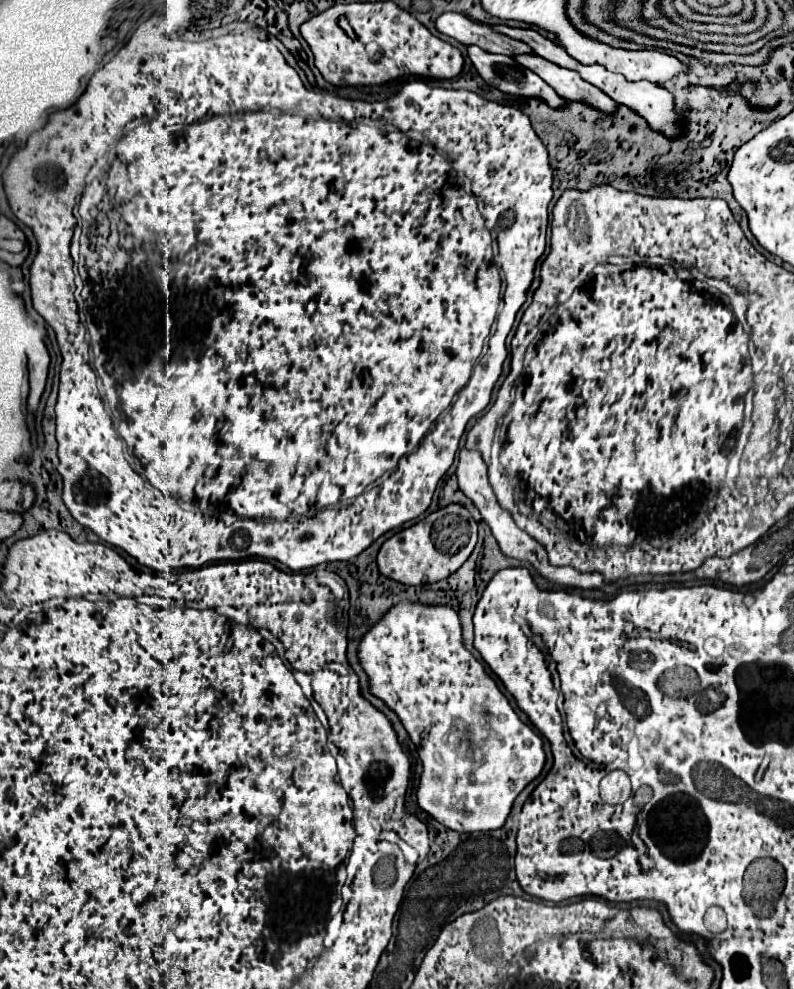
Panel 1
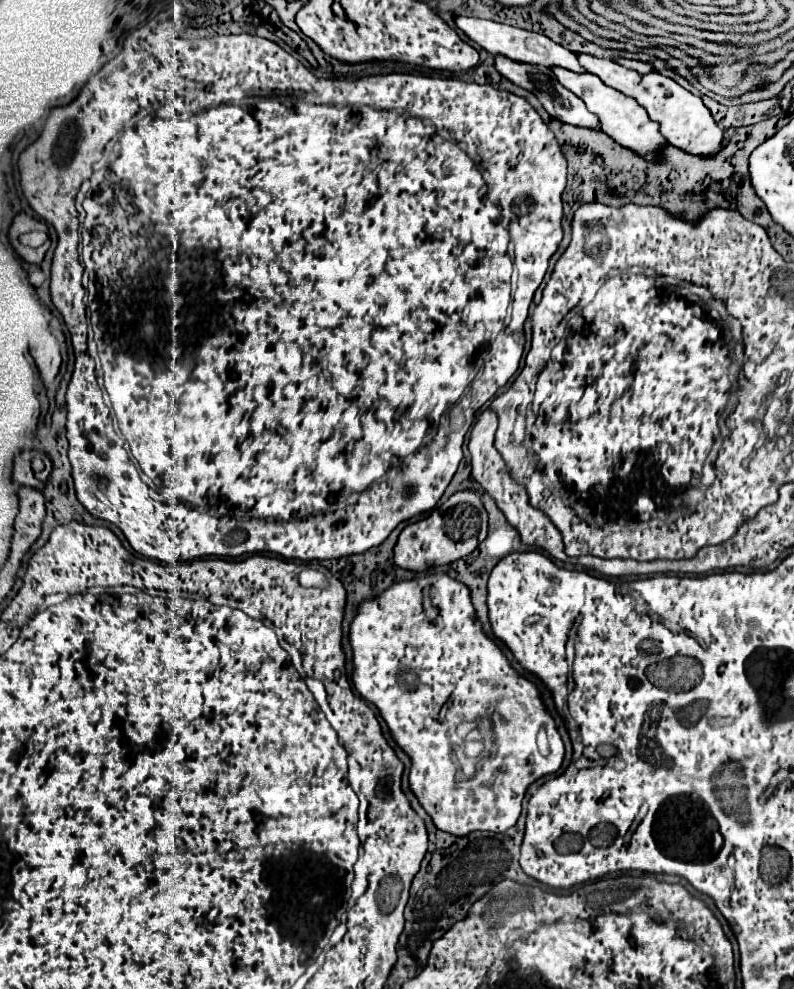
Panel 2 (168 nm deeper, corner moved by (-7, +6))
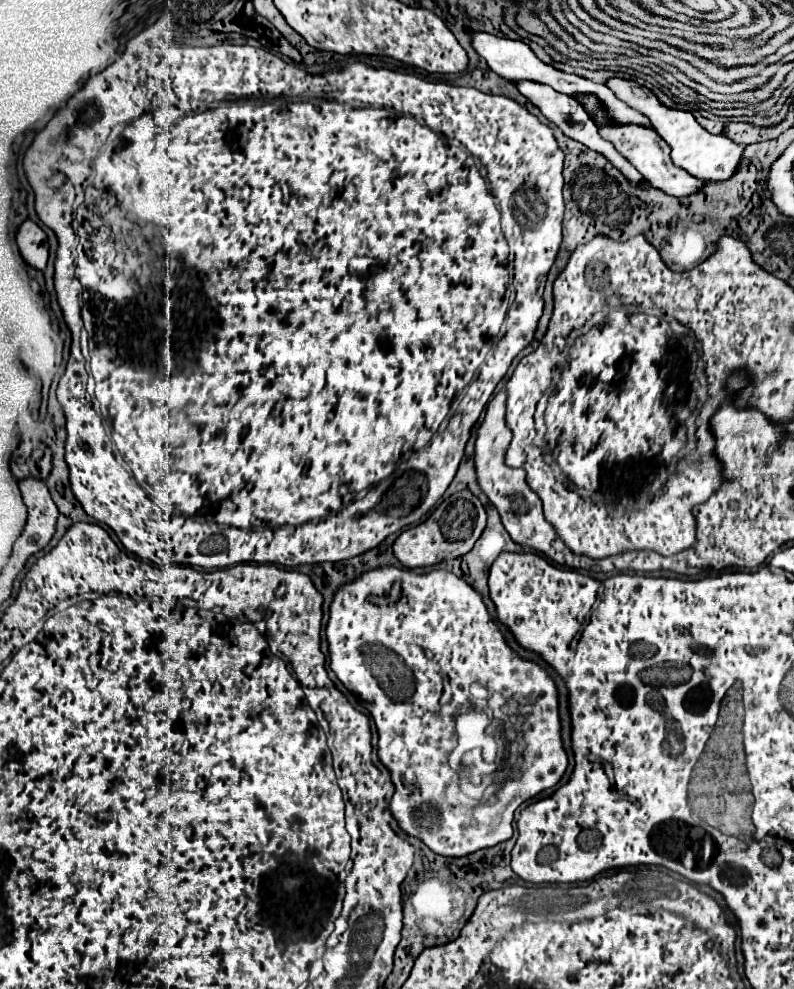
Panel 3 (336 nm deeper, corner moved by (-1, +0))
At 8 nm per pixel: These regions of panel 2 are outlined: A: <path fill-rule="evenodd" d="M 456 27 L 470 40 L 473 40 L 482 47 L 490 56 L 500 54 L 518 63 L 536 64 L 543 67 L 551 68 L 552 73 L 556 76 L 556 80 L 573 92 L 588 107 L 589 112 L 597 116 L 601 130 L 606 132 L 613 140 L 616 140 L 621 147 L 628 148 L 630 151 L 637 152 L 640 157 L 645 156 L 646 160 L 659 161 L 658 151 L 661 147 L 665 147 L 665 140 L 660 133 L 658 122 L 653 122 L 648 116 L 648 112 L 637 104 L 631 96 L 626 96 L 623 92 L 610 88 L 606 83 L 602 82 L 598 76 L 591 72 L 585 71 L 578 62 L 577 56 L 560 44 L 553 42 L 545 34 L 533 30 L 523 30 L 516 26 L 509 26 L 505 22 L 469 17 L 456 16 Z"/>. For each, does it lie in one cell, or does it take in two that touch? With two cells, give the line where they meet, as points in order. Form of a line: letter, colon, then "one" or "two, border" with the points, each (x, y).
A: two, border (550, 67), (560, 66), (572, 71), (584, 71)

